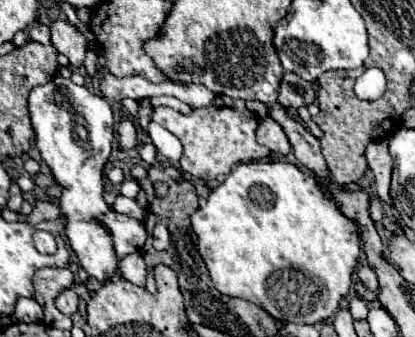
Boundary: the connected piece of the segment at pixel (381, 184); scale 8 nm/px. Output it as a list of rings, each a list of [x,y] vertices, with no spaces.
[[[380,138],[374,140],[366,146],[366,160],[370,170],[374,172],[374,184],[376,184],[376,194],[382,198],[386,204],[390,204],[390,174],[392,174],[392,158],[388,154],[388,140]]]

